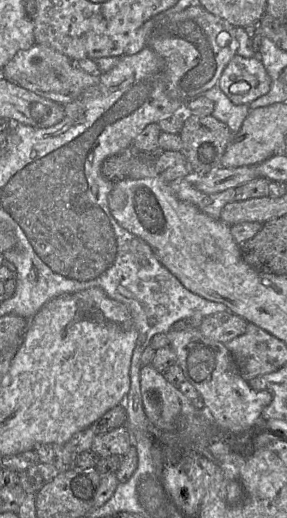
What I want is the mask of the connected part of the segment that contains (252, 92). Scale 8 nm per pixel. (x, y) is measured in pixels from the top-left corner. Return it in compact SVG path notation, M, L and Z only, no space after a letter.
M235 55L224 69L218 86L235 105L249 105L270 90L271 79L259 57Z

